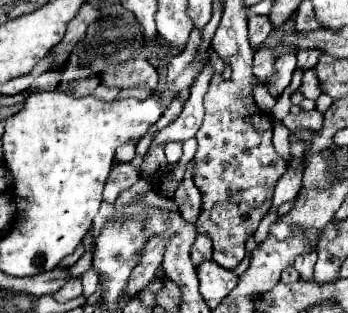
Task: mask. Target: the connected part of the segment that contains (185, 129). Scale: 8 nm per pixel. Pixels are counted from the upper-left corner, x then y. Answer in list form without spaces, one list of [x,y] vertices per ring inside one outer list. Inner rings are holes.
[[[206,64],[204,72],[198,76],[192,92],[190,92],[190,98],[182,110],[182,114],[176,118],[174,124],[170,124],[168,128],[160,130],[158,136],[154,138],[152,146],[154,148],[156,144],[166,144],[166,142],[184,142],[188,138],[194,138],[194,134],[198,132],[200,124],[202,124],[202,116],[204,116],[204,106],[202,106],[202,96],[206,94],[208,90],[208,82],[212,78],[212,68],[210,64]]]

